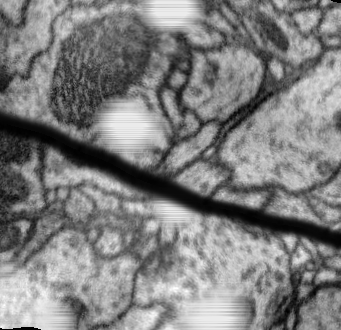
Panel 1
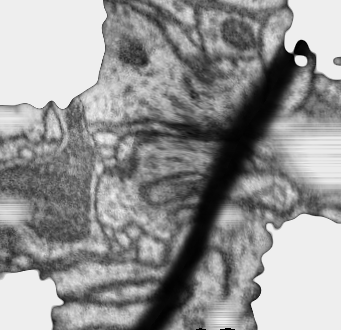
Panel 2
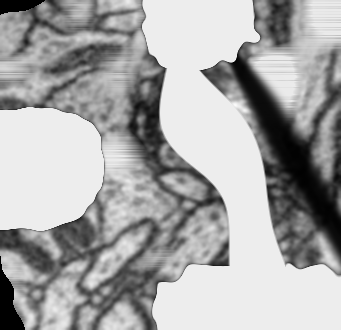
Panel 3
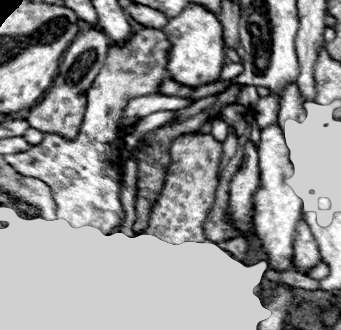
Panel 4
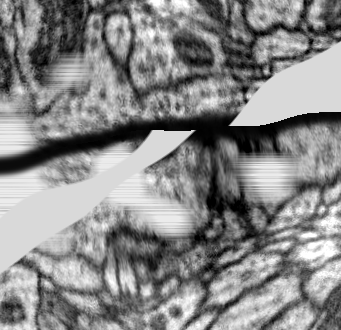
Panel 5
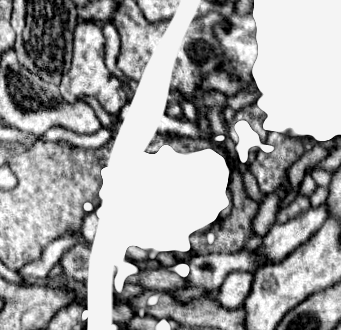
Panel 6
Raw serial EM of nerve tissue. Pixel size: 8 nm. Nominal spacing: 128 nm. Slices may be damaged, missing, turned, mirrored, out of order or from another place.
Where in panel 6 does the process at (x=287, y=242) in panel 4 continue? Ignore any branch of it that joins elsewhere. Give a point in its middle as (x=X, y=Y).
(x=282, y=239)

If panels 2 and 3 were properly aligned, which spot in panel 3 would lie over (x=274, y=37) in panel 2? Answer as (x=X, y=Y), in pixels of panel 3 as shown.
(x=92, y=256)

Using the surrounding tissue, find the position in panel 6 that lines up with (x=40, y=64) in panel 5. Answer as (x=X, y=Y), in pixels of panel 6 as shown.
(x=43, y=58)

